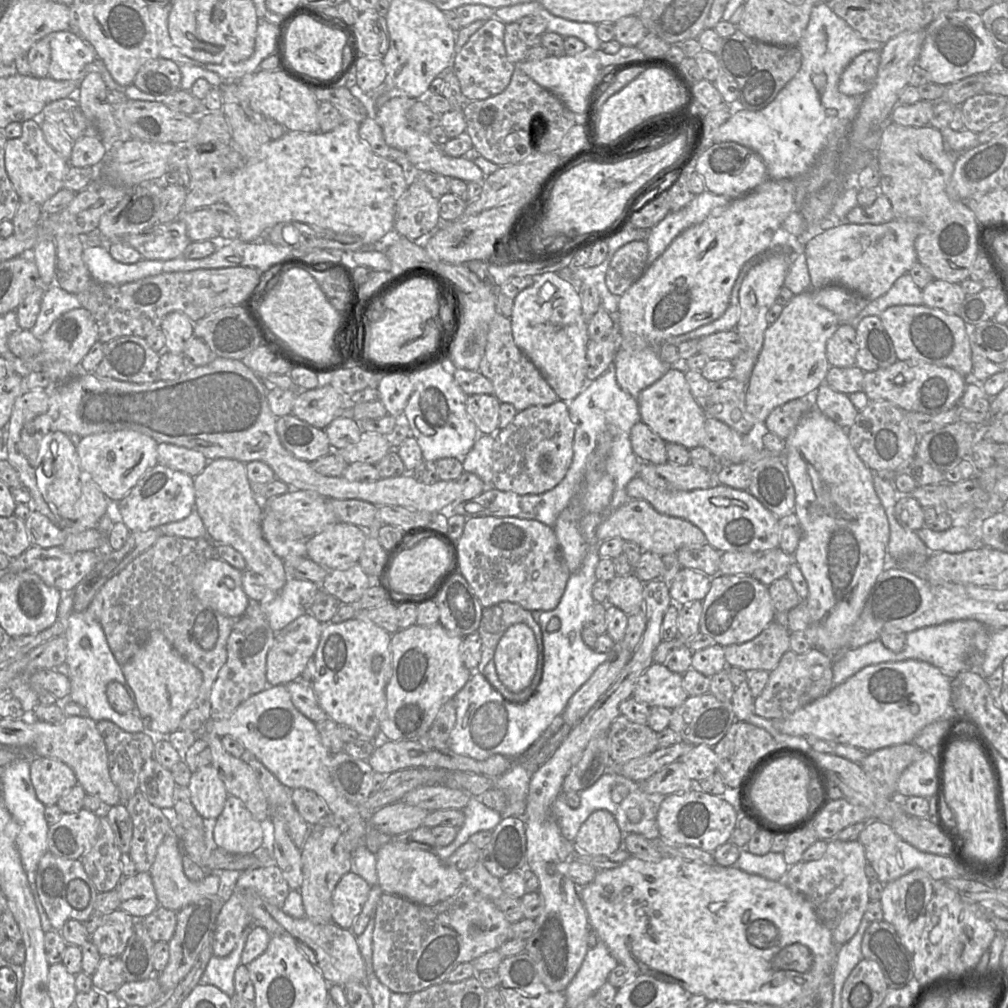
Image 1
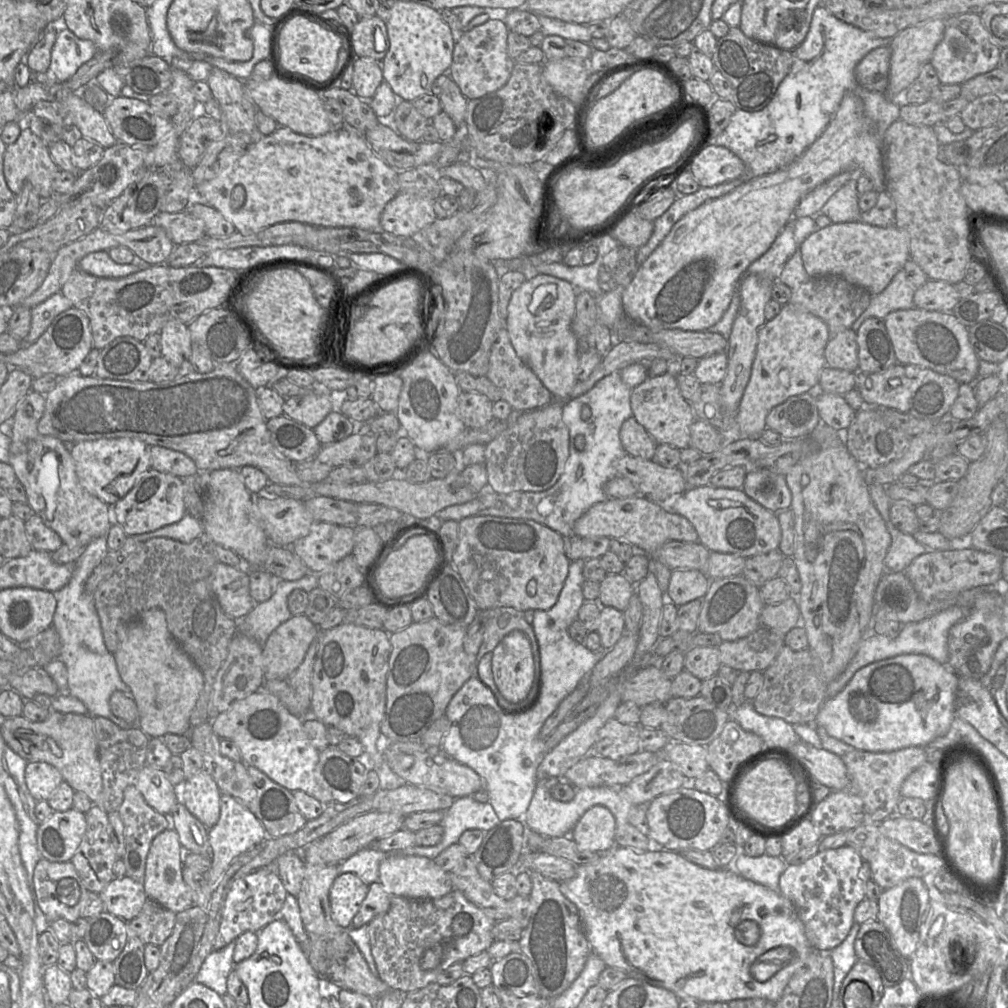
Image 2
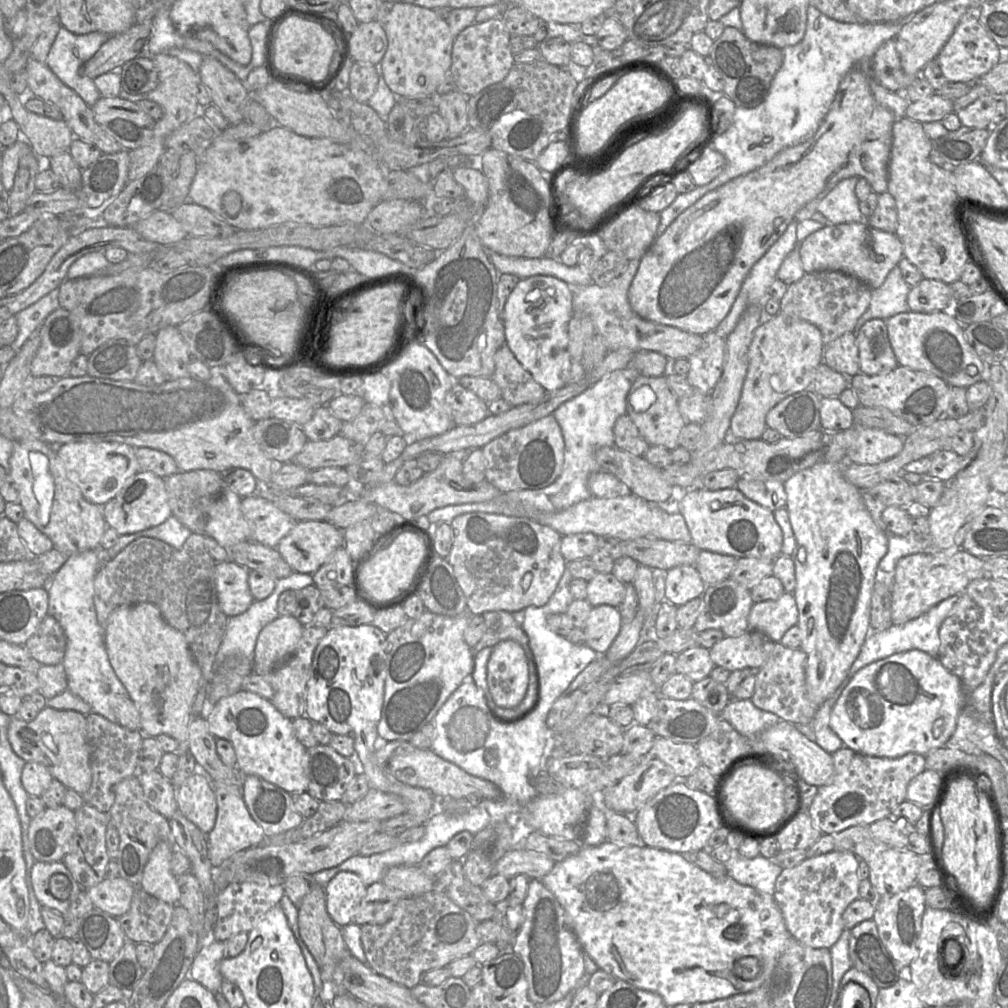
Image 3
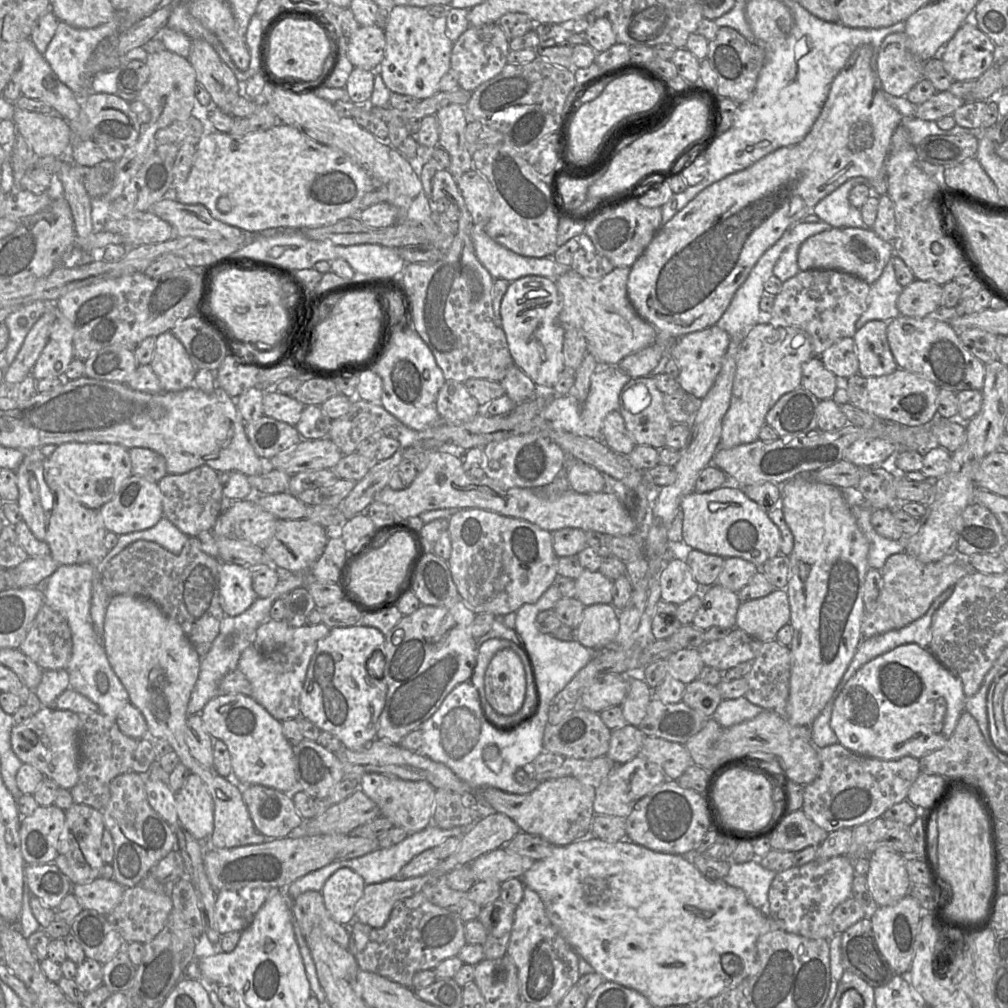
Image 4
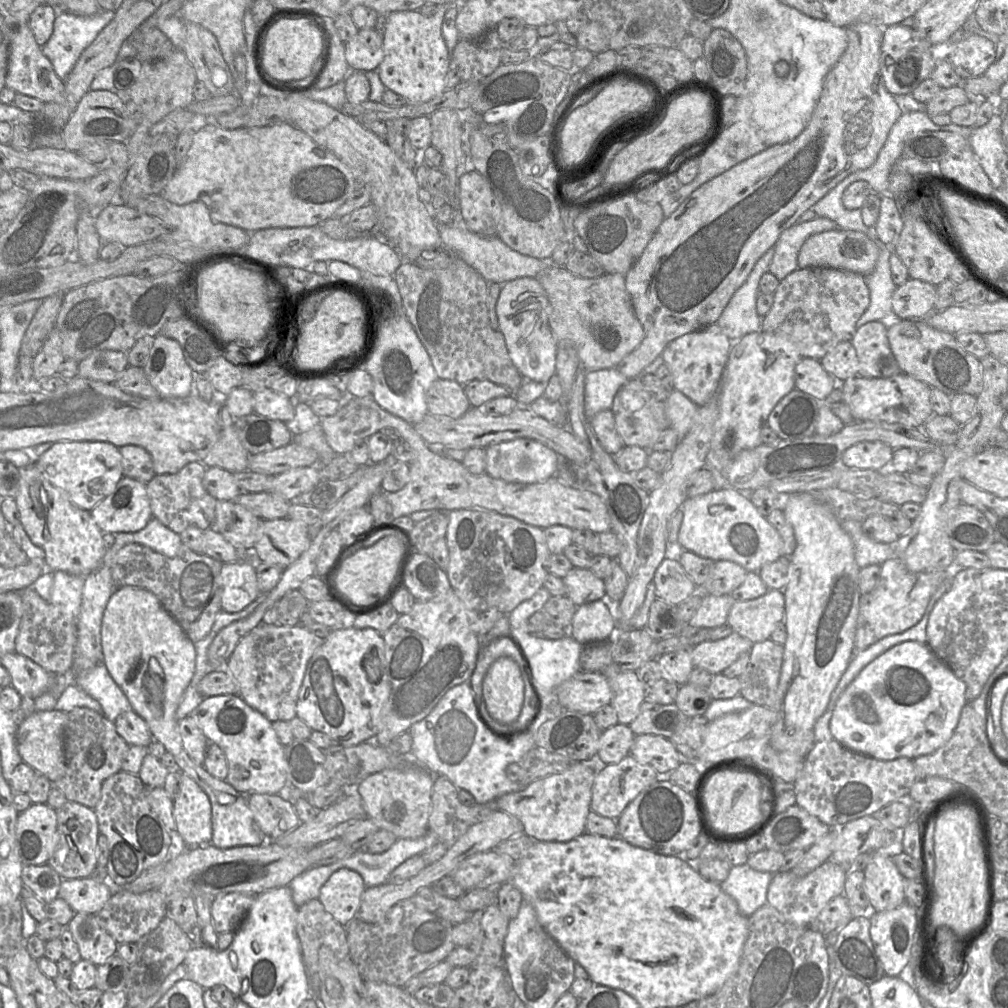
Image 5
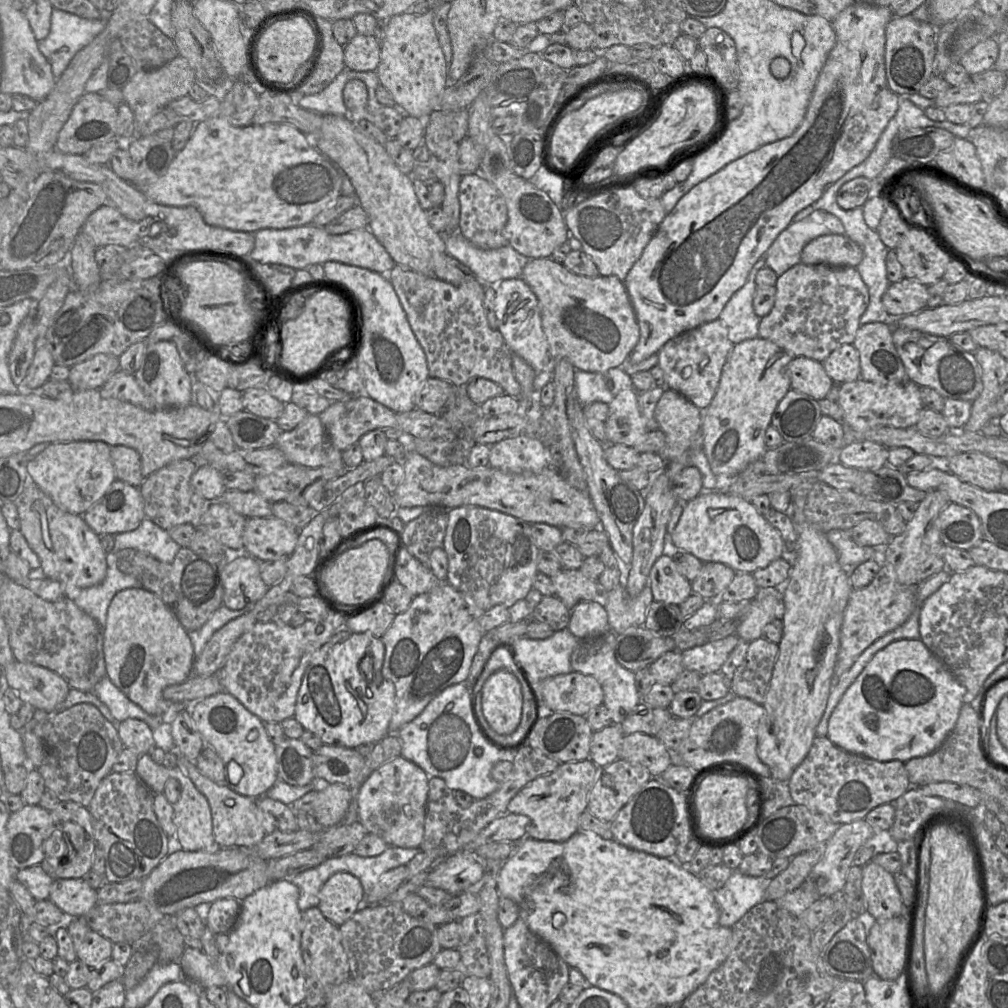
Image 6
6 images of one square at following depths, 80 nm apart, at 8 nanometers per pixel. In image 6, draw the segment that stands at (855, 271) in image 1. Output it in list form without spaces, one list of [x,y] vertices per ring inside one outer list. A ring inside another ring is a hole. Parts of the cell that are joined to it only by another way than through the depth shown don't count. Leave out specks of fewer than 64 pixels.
[[[823,235],[810,241],[801,252],[805,265],[857,267],[863,259],[862,248],[844,235]]]

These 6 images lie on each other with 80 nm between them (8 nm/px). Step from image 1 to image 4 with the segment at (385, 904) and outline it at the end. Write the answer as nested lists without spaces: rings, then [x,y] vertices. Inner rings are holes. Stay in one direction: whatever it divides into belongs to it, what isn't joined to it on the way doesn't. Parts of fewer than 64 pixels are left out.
[[[421,893],[399,901],[381,928],[353,921],[349,948],[361,970],[372,972],[412,989],[417,971],[433,969],[441,961],[454,957],[466,945],[465,922],[460,916],[441,908]]]

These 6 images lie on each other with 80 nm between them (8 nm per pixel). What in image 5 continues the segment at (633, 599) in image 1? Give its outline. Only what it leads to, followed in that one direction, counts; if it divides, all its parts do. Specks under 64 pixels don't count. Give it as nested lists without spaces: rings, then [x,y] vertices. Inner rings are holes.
[[[573,567],[562,579],[567,589],[566,596],[576,606],[606,599],[604,580],[597,577],[589,569]]]

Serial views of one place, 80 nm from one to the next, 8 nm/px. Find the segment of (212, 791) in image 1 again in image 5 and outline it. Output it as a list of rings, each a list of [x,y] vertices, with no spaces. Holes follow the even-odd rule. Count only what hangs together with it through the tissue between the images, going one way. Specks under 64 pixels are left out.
[[[181,773],[181,789],[174,800],[173,816],[177,833],[187,847],[211,844],[212,806],[204,790]]]

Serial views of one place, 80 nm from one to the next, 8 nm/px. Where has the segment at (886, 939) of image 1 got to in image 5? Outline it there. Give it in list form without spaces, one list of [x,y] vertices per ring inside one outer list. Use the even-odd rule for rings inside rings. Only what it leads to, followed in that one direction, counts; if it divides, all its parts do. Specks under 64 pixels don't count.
[[[853,917],[847,925],[842,927],[833,944],[828,945],[828,956],[843,975],[854,977],[866,985],[879,981],[885,976],[870,937],[870,920],[864,917]]]

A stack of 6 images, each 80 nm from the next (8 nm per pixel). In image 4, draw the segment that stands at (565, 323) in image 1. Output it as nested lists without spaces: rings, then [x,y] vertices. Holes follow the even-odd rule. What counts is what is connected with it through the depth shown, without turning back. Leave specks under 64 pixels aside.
[[[529,275],[510,282],[500,313],[510,354],[539,389],[552,390],[566,368],[563,355],[565,328],[558,322],[563,303],[555,280]]]

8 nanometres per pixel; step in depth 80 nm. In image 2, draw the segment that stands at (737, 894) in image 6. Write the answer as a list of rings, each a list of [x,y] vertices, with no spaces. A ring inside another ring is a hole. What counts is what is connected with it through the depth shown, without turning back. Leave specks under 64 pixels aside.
[[[765,853],[759,857],[736,855],[725,869],[737,873],[748,881],[779,892],[779,879],[786,867],[787,864],[782,857],[773,857]]]

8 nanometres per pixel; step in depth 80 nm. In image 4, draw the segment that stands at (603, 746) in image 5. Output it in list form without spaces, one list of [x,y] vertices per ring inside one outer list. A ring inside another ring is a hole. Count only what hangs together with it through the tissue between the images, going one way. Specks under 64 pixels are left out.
[[[626,724],[611,732],[609,750],[606,754],[616,764],[626,763],[640,755],[646,735],[636,726]]]

